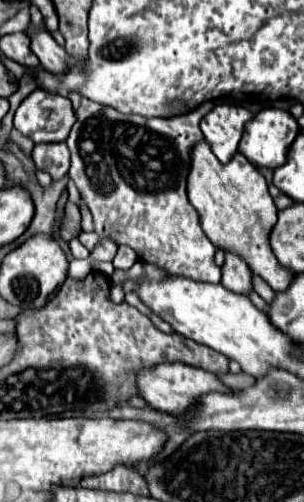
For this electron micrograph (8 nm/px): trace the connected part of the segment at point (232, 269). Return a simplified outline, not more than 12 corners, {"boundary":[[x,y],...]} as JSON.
{"boundary":[[230,252],[222,266],[222,286],[248,296],[252,272]]}

